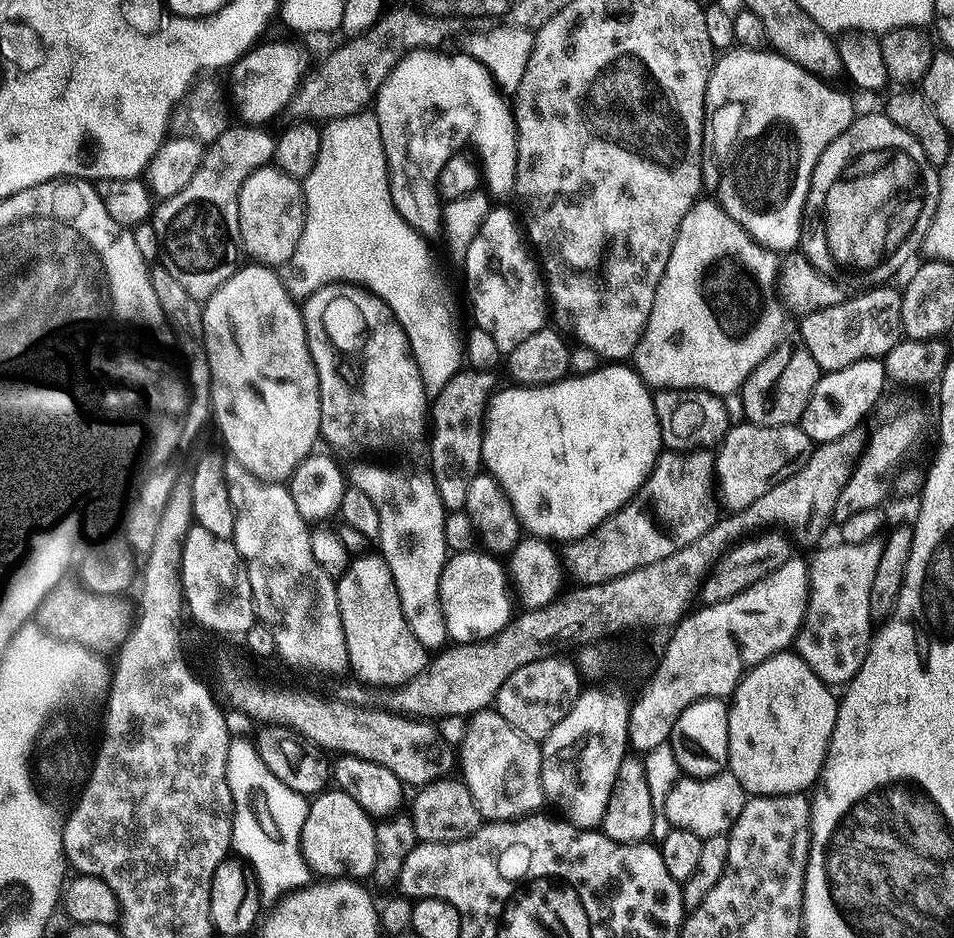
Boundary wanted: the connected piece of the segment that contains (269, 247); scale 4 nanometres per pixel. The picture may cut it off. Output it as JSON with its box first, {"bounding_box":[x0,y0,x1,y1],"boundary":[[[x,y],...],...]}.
{"bounding_box":[236,165,304,268],"boundary":[[[275,165],[259,168],[246,178],[239,191],[239,226],[236,229],[243,253],[264,267],[278,268],[298,246],[304,225],[303,185]]]}

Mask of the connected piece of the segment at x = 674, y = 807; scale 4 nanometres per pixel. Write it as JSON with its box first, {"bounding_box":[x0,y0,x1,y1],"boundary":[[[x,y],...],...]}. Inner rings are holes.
{"bounding_box":[663,770,748,839],"boundary":[[[725,770],[711,778],[681,777],[666,798],[663,814],[672,828],[688,830],[700,839],[726,834],[742,812],[748,793],[738,778]]]}

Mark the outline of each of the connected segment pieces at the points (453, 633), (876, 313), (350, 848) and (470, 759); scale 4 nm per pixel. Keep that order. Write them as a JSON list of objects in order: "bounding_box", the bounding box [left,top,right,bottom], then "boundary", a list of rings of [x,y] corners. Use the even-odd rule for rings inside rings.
[{"bounding_box":[439,550,512,644],"boundary":[[[482,550],[453,553],[439,579],[440,609],[449,639],[456,644],[479,643],[501,632],[512,618],[506,590],[507,571],[497,557]]]},{"bounding_box":[800,284,902,372],"boundary":[[[883,284],[854,298],[815,309],[801,319],[800,339],[818,362],[821,371],[832,372],[862,359],[884,358],[902,338],[901,291]]]},{"bounding_box":[300,788,377,877],"boundary":[[[328,788],[315,795],[309,803],[306,820],[301,830],[300,848],[302,856],[311,873],[322,876],[340,876],[352,874],[354,876],[369,877],[372,873],[374,862],[377,858],[377,848],[374,846],[376,827],[373,817],[358,806],[354,798],[337,788]]]},{"bounding_box":[458,710,546,821],"boundary":[[[495,710],[467,717],[465,736],[458,745],[458,772],[485,821],[513,820],[537,811],[546,797],[540,777],[540,744],[524,737]]]}]

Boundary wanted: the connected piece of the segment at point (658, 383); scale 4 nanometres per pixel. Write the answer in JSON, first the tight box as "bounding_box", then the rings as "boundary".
{"bounding_box":[630,199,786,398],"boundary":[[[715,199],[697,200],[678,226],[670,262],[666,262],[664,277],[654,294],[650,318],[630,357],[640,379],[652,390],[696,389],[721,398],[739,393],[745,378],[785,335],[786,309],[776,289],[777,273],[777,253],[753,240]]]}

